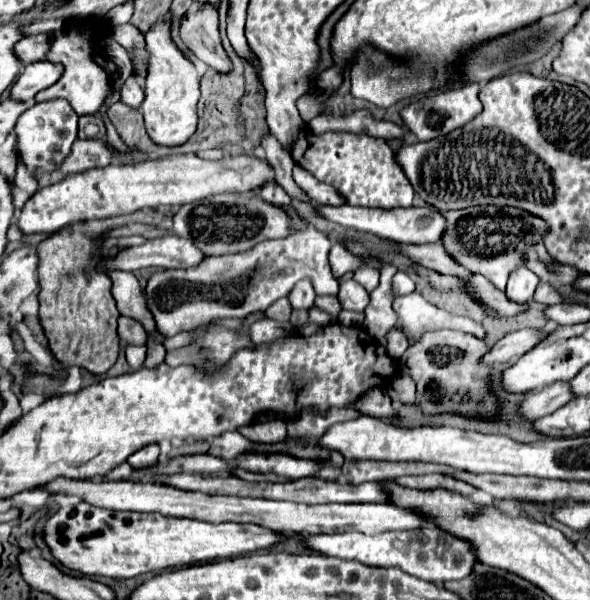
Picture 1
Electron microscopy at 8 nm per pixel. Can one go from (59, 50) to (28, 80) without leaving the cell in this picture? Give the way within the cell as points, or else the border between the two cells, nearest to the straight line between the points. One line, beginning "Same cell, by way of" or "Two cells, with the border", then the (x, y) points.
Two cells, with the border (33, 101), (34, 96), (40, 90), (53, 86), (61, 76), (61, 66), (48, 62), (46, 59)

